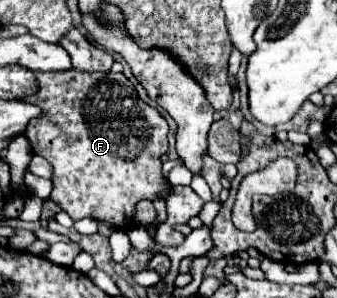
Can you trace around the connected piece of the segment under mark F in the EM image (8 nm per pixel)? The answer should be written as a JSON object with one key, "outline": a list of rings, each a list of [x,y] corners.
{"outline":[[[71,69],[69,73],[35,73],[37,75],[37,81],[39,81],[39,91],[33,95],[33,97],[25,97],[25,101],[29,103],[35,103],[39,105],[41,109],[45,109],[45,117],[43,119],[37,119],[37,121],[31,121],[27,131],[25,131],[25,137],[29,139],[31,147],[33,147],[33,153],[35,155],[41,155],[45,157],[51,167],[53,167],[53,193],[51,193],[51,199],[55,203],[61,205],[61,209],[73,219],[73,221],[79,221],[79,219],[95,219],[95,221],[107,221],[109,225],[121,229],[121,231],[127,231],[131,227],[135,227],[135,205],[141,201],[141,199],[157,199],[157,197],[163,197],[167,199],[169,193],[171,193],[171,187],[163,175],[163,169],[161,169],[161,155],[167,151],[167,121],[159,115],[157,109],[149,107],[147,103],[143,103],[139,97],[137,97],[137,91],[133,87],[133,83],[123,75],[123,73],[113,73],[113,81],[105,81],[101,73],[81,73],[77,69]]]}

